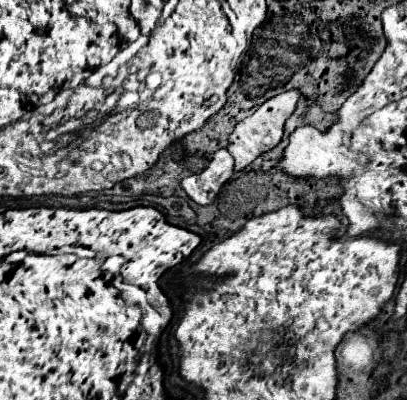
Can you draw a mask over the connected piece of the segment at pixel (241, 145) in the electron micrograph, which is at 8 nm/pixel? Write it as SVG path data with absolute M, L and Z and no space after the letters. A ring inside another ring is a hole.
M298 91L280 93L280 95L272 97L272 99L268 99L264 105L258 107L258 111L256 111L254 115L246 117L244 121L240 121L240 123L234 127L234 131L232 131L230 137L228 137L228 147L226 147L226 149L230 151L230 155L234 157L234 171L242 171L242 169L248 167L256 157L260 157L262 153L270 151L270 149L274 149L274 147L280 143L280 139L282 139L282 135L284 135L284 123L286 123L286 119L294 113L298 99L300 99L300 93L298 93Z

